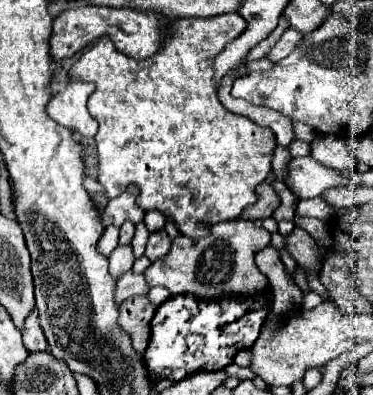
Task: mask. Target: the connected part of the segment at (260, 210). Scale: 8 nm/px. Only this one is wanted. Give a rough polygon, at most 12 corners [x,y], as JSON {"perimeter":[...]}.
{"perimeter":[[270,182],[258,186],[258,202],[242,214],[244,220],[264,220],[280,206]]}

